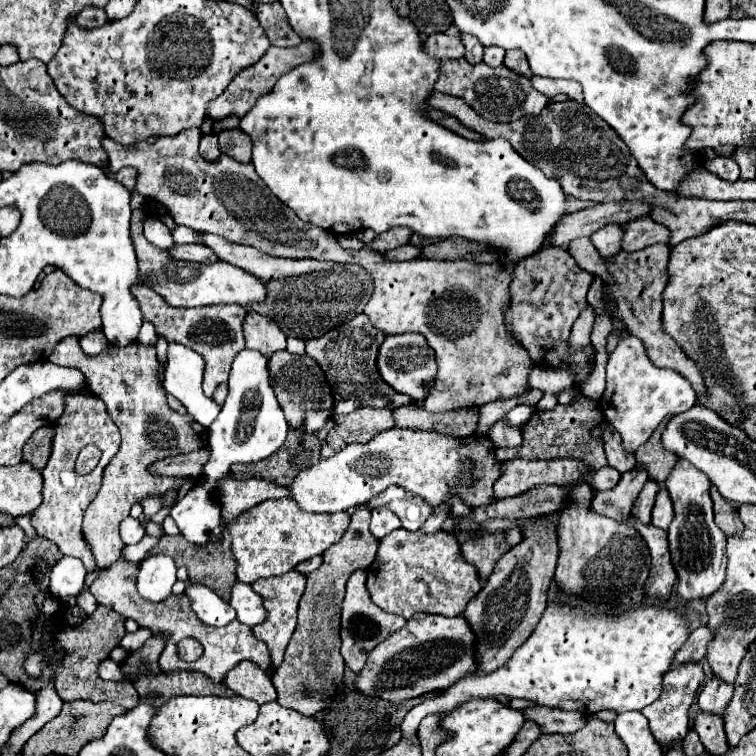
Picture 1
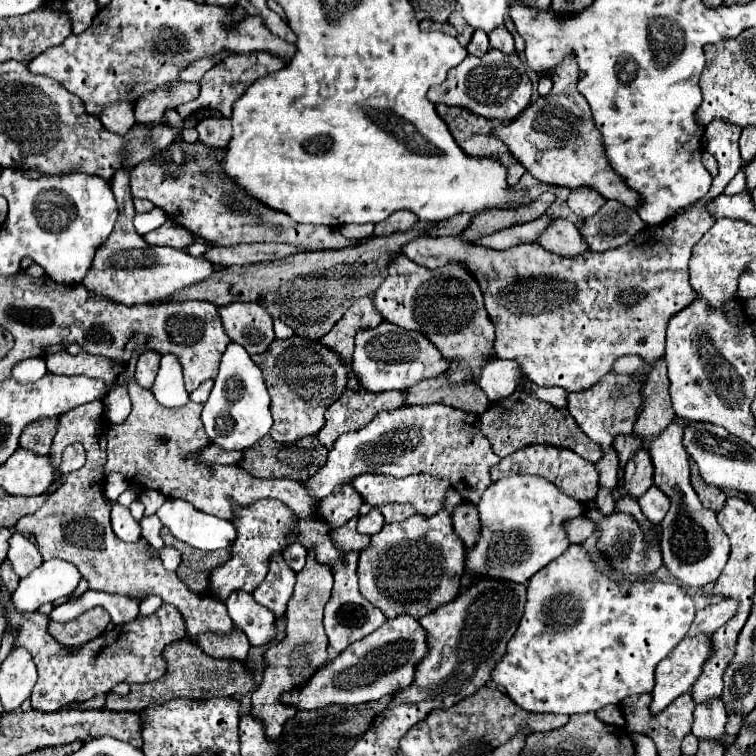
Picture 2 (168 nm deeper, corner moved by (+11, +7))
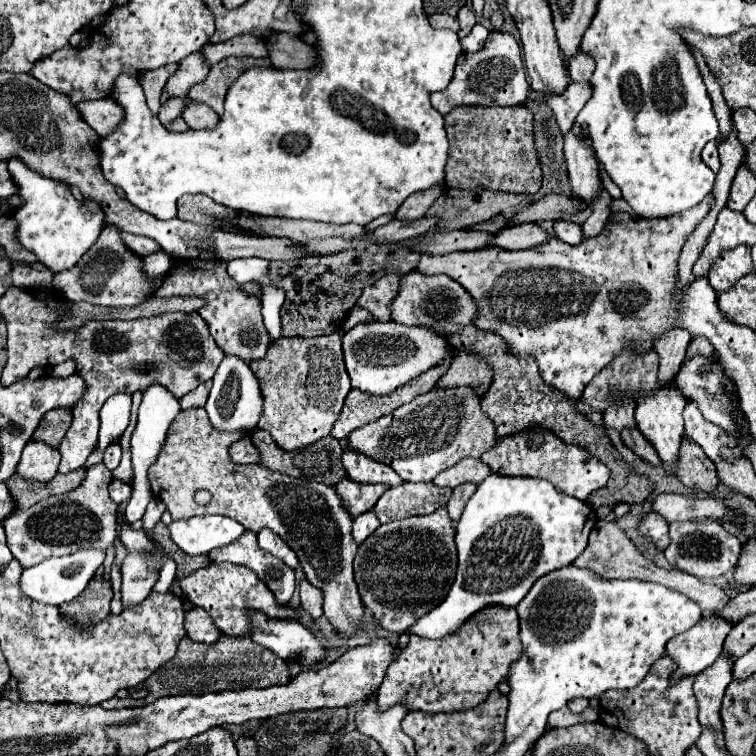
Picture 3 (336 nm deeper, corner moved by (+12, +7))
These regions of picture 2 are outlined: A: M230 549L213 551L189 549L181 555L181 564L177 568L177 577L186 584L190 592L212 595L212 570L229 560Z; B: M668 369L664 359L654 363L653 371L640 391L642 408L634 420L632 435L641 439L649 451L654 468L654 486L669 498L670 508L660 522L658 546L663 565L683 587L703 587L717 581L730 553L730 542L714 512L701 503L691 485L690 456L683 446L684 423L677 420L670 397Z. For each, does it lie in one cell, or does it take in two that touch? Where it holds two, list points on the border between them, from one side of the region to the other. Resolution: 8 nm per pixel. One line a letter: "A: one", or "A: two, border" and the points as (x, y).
A: one
B: two, border (676, 420), (650, 444), (649, 450)

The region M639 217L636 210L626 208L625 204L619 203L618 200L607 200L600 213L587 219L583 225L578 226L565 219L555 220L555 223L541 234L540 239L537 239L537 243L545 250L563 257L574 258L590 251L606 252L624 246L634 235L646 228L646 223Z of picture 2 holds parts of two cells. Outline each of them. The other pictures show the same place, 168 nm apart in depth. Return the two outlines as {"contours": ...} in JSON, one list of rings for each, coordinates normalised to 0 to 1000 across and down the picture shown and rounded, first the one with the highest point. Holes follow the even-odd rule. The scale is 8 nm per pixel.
{"contours":[[[[803,265],[794,282],[766,299],[766,307],[779,324],[780,332],[802,331],[825,325],[854,302],[841,278],[827,274],[817,265]]],[[[747,290],[734,291],[734,295],[716,310],[714,316],[710,316],[710,321],[721,331],[745,340],[759,341],[780,333],[770,307],[766,307],[765,296]]]]}

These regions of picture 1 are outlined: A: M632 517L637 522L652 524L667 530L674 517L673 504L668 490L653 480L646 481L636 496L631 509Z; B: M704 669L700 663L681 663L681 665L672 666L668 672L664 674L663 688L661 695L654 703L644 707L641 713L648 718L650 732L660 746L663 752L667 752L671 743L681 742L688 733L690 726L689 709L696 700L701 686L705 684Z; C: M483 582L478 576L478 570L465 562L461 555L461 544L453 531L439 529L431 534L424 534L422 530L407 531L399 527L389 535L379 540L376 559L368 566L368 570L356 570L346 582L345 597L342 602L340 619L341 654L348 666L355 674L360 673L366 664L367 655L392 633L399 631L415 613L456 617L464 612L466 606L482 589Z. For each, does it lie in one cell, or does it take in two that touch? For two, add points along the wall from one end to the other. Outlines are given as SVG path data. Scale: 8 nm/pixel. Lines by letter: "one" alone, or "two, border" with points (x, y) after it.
A: two, border (661, 488), (655, 496), (650, 511), (651, 523)
B: one
C: two, border (367, 570), (365, 584), (369, 596), (382, 609), (399, 614), (405, 620)

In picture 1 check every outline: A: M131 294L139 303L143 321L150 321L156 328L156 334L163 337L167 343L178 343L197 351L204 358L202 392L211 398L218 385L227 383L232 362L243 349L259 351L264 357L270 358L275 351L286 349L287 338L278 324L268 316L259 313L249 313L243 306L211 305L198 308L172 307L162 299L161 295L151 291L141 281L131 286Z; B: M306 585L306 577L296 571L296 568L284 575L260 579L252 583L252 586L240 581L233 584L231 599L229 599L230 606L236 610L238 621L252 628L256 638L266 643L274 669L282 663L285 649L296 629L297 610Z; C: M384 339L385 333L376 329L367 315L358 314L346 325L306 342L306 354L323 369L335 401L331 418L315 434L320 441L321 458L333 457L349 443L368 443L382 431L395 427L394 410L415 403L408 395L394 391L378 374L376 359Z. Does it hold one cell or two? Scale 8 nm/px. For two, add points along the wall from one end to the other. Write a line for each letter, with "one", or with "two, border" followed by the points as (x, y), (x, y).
A: two, border (247, 314), (243, 318), (242, 323), (245, 348)
B: two, border (252, 586), (251, 588), (262, 599), (266, 618), (259, 624), (250, 627)
C: two, border (393, 411), (386, 407), (381, 409), (360, 406), (345, 414), (332, 413)

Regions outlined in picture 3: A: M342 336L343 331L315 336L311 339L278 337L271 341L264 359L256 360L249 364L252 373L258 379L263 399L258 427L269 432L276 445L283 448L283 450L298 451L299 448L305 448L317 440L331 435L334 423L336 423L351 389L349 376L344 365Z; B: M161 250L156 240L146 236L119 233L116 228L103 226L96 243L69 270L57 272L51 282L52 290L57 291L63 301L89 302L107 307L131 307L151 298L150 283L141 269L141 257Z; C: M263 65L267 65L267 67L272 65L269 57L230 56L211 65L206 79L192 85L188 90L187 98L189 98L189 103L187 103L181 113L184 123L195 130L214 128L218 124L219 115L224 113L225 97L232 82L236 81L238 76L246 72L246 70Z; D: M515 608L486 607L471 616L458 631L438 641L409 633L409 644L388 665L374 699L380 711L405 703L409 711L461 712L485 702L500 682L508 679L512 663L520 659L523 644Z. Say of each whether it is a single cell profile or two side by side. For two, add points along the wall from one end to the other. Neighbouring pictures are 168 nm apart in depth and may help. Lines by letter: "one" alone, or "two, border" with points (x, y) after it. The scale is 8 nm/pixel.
A: one
B: two, border (121, 233), (119, 238), (123, 245), (134, 254), (141, 256)
C: two, border (189, 101), (203, 101), (219, 114)
D: one

